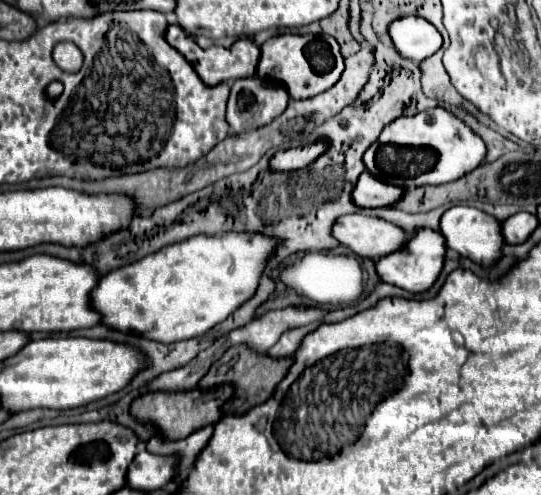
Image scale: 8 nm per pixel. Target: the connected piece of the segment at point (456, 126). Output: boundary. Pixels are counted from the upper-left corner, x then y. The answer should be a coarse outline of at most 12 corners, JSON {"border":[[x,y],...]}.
{"border":[[444,108],[390,122],[364,152],[376,180],[440,186],[484,162]]}

